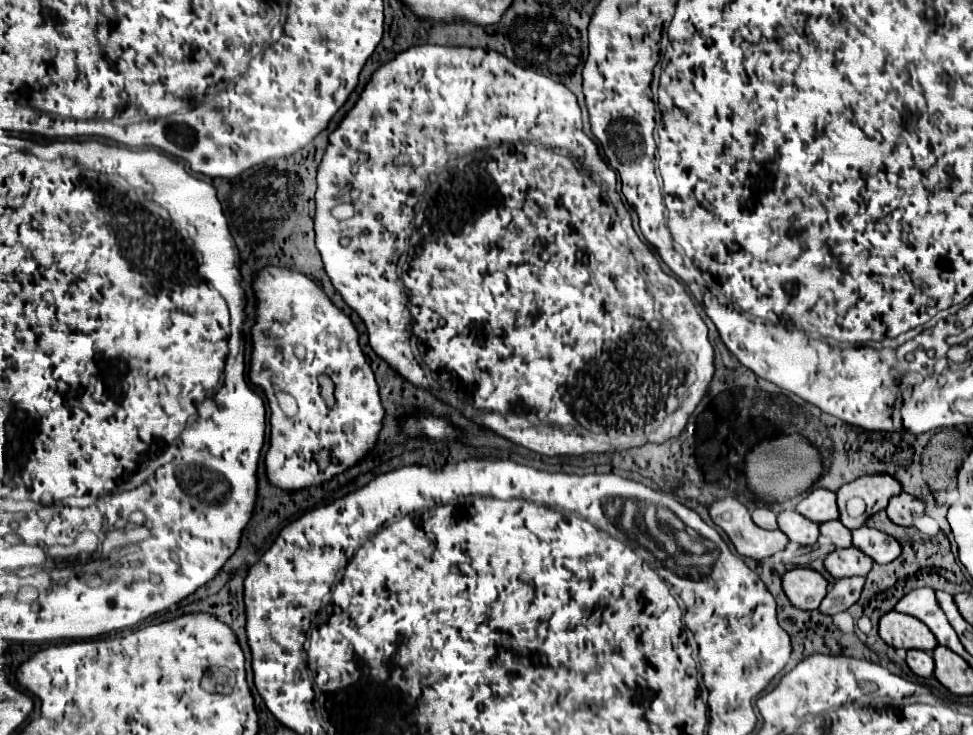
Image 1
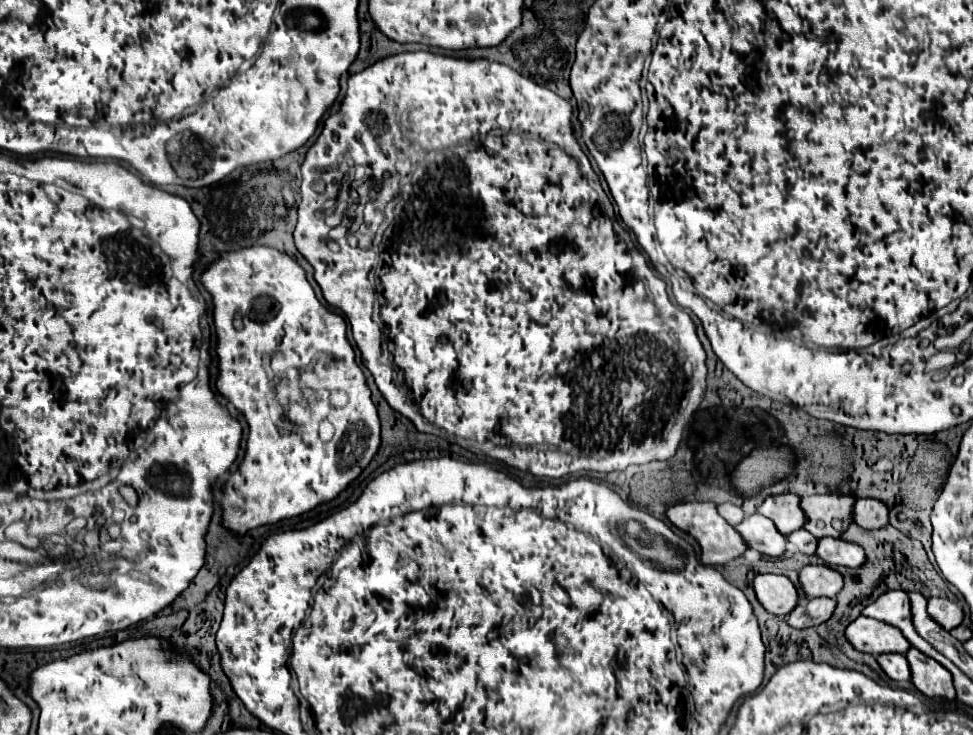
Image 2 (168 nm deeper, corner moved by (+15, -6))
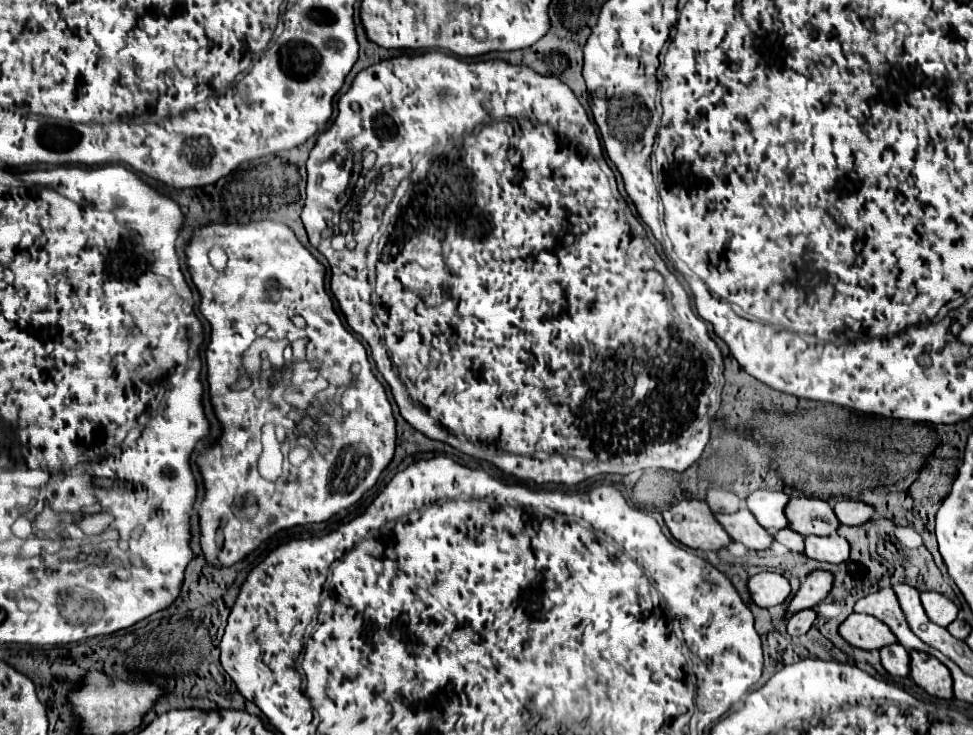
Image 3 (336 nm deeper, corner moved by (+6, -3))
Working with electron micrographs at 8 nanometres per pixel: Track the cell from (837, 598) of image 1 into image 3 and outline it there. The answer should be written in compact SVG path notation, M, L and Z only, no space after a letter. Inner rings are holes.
M806 609L804 613L794 613L794 615L788 619L788 623L786 623L786 631L788 631L788 635L792 635L792 637L800 637L800 635L804 635L804 633L812 627L814 621L816 621L814 609Z

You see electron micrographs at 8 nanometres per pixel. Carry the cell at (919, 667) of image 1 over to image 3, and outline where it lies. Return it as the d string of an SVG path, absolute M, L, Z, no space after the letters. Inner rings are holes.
M886 645L880 649L880 663L882 667L894 675L894 677L906 677L910 671L910 657L908 651L902 649L902 645Z

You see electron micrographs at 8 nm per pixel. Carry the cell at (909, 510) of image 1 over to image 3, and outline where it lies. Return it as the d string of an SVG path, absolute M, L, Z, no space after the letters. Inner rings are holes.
M838 501L832 509L842 525L862 525L874 515L874 509L862 501Z

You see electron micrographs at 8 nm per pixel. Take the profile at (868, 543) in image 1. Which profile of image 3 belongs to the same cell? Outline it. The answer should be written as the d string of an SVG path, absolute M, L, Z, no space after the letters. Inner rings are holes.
M808 535L804 537L804 555L816 561L826 561L826 563L842 563L850 555L850 545L844 537L840 535L826 535L826 537L816 537Z

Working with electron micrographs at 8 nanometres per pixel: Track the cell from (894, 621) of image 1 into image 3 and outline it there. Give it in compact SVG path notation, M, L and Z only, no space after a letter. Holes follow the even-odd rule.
M848 615L840 627L838 633L844 641L848 641L852 647L858 649L880 649L882 645L890 645L894 643L894 635L890 633L890 629L886 629L886 625L882 625L882 621L870 617L870 615Z

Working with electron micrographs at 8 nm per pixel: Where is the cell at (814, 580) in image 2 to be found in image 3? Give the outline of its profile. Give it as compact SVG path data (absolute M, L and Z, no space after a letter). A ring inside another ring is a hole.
M828 571L810 573L806 577L806 581L802 583L802 587L798 589L798 593L790 599L784 617L790 617L792 613L816 607L820 601L826 599L826 593L830 593L830 585L832 585L832 577Z

